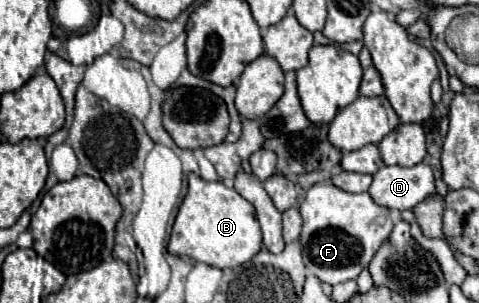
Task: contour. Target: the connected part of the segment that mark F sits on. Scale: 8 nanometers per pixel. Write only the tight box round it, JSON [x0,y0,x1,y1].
[299,183,393,285]

